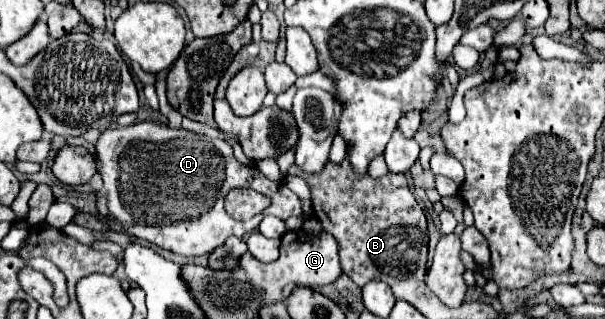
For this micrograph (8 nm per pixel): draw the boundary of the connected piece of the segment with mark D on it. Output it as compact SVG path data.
M135 122L127 128L105 130L95 148L97 160L101 162L99 174L103 178L103 188L97 192L99 214L119 220L127 234L187 258L209 254L229 236L243 238L259 226L261 218L241 222L225 210L227 192L247 188L251 180L253 190L273 200L269 214L287 220L303 212L299 196L291 192L285 182L269 180L255 164L241 164L231 144L223 140L211 140L159 122Z

